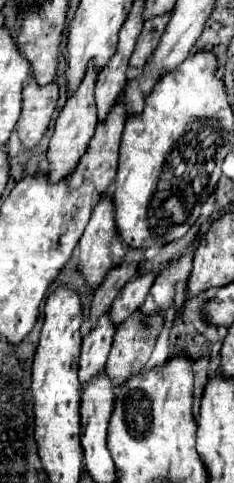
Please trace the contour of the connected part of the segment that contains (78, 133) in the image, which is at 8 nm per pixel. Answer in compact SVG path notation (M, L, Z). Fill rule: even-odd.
M90 60L88 62L88 72L82 78L80 86L68 94L66 104L60 108L60 114L58 114L56 126L54 126L54 134L52 134L50 146L48 146L48 164L50 164L48 174L50 174L52 182L56 182L56 180L70 174L70 170L78 164L80 156L84 154L84 148L88 146L88 140L92 138L92 128L96 128L96 120L98 120L96 102L94 102L94 88L96 88L96 80L98 80L96 74L98 74L96 66Z

